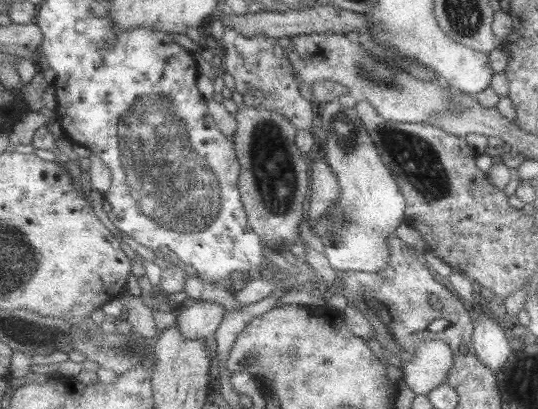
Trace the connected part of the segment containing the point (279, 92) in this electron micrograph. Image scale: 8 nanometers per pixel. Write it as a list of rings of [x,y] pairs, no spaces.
[[[225,27],[219,50],[223,54],[226,69],[236,81],[237,91],[244,97],[245,105],[264,105],[286,116],[296,131],[310,132],[312,119],[316,116],[316,104],[300,96],[298,83],[284,55],[284,47],[276,38],[268,38],[263,34],[248,38],[233,27]]]

